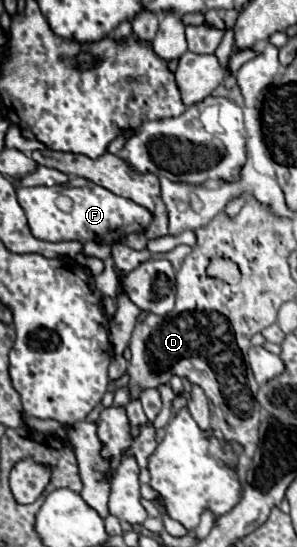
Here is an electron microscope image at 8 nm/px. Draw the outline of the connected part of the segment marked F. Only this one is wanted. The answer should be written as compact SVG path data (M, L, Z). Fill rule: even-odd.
M76 178L76 186L36 186L36 188L18 188L18 202L28 218L28 228L32 232L34 238L38 240L46 240L46 242L88 242L88 240L96 240L96 242L104 242L104 244L114 244L114 242L124 242L128 234L132 232L144 232L148 228L148 224L154 220L154 214L128 200L122 196L112 194L110 190L84 180L84 178ZM60 196L66 196L72 200L70 210L62 210L58 208L56 200Z

